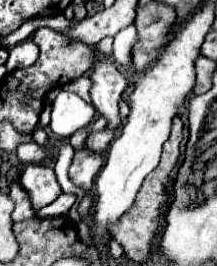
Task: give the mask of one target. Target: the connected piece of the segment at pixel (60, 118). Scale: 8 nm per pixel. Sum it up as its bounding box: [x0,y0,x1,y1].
[49,89,95,139]

